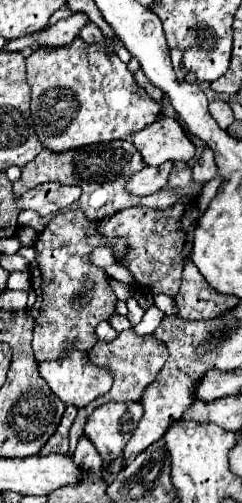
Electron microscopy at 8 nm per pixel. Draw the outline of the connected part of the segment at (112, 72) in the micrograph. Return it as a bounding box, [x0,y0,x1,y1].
[27,37,159,153]

